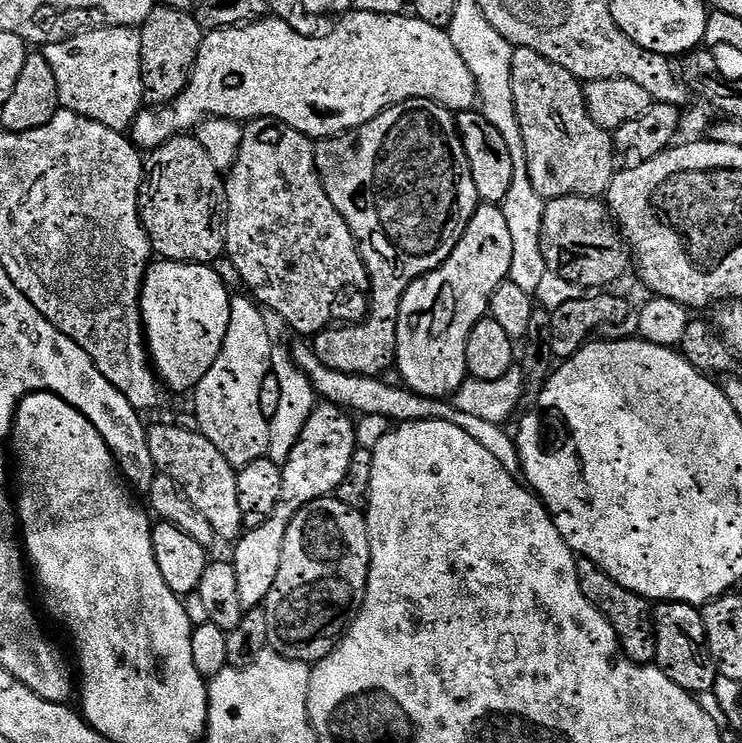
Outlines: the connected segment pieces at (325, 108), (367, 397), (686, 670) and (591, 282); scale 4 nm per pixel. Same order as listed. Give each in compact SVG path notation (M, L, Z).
M352 10L347 14L341 15L339 17L340 25L333 32L326 33L325 36L303 36L302 33L295 32L284 20L287 19L257 18L235 28L218 28L209 31L200 47L192 77L189 78L188 85L182 90L180 97L170 104L145 107L136 115L136 121L132 123L130 129L130 138L136 147L141 150L151 150L162 146L166 141L173 140L175 136L191 133L196 125L201 124L209 116L221 116L227 120L239 120L241 122L260 120L263 116L272 116L275 120L286 122L290 126L294 126L294 130L298 130L302 134L312 137L313 141L319 142L329 136L339 136L341 132L351 132L353 128L370 122L385 108L401 104L407 100L433 100L444 108L448 108L454 114L466 112L477 107L476 79L474 74L470 74L470 66L466 66L466 62L462 60L462 54L458 54L458 50L454 50L454 42L448 36L447 31L442 28L435 28L430 23L420 20L415 14L387 16L386 14Z
M297 339L296 345L291 345L292 361L306 373L317 395L327 403L336 404L341 409L366 416L386 416L389 421L404 423L406 421L438 420L450 422L458 426L460 430L470 434L476 442L486 447L494 458L501 462L503 468L517 475L519 473L522 457L516 448L516 442L512 434L508 434L503 425L483 421L482 418L472 417L456 408L455 403L439 398L419 395L412 389L404 386L392 386L384 382L382 378L375 376L352 375L342 371L328 368L318 358L315 347L307 339Z
M660 602L655 605L656 659L655 667L661 668L682 690L690 693L710 691L716 685L718 669L716 659L708 645L708 634L704 625L704 613L695 604Z
M563 196L547 201L542 214L541 250L548 270L577 281L585 290L607 289L630 268L629 249L618 235L607 203L595 196Z

